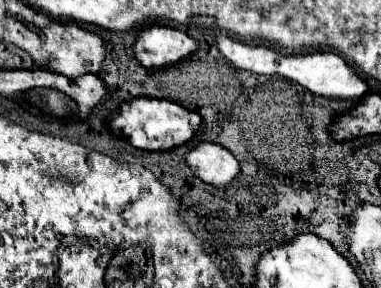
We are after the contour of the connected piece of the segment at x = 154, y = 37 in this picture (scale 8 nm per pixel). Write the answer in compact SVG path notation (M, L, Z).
M153 25L139 31L133 55L143 67L163 67L191 55L195 49L197 41L187 33L165 25Z

